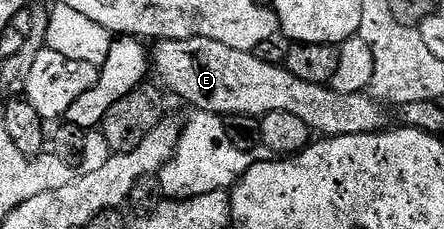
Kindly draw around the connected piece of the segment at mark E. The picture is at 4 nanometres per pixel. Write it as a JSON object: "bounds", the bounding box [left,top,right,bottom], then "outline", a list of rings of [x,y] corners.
{"bounds":[154,39,387,137],"outline":[[[163,39],[155,42],[154,71],[167,92],[179,95],[186,103],[198,107],[199,112],[227,117],[226,115],[255,115],[261,117],[279,111],[300,117],[311,132],[322,137],[335,135],[377,135],[387,130],[386,111],[377,98],[369,94],[345,95],[336,93],[327,85],[312,85],[292,77],[285,66],[265,63],[257,54],[228,49],[220,41],[195,39]]]}

